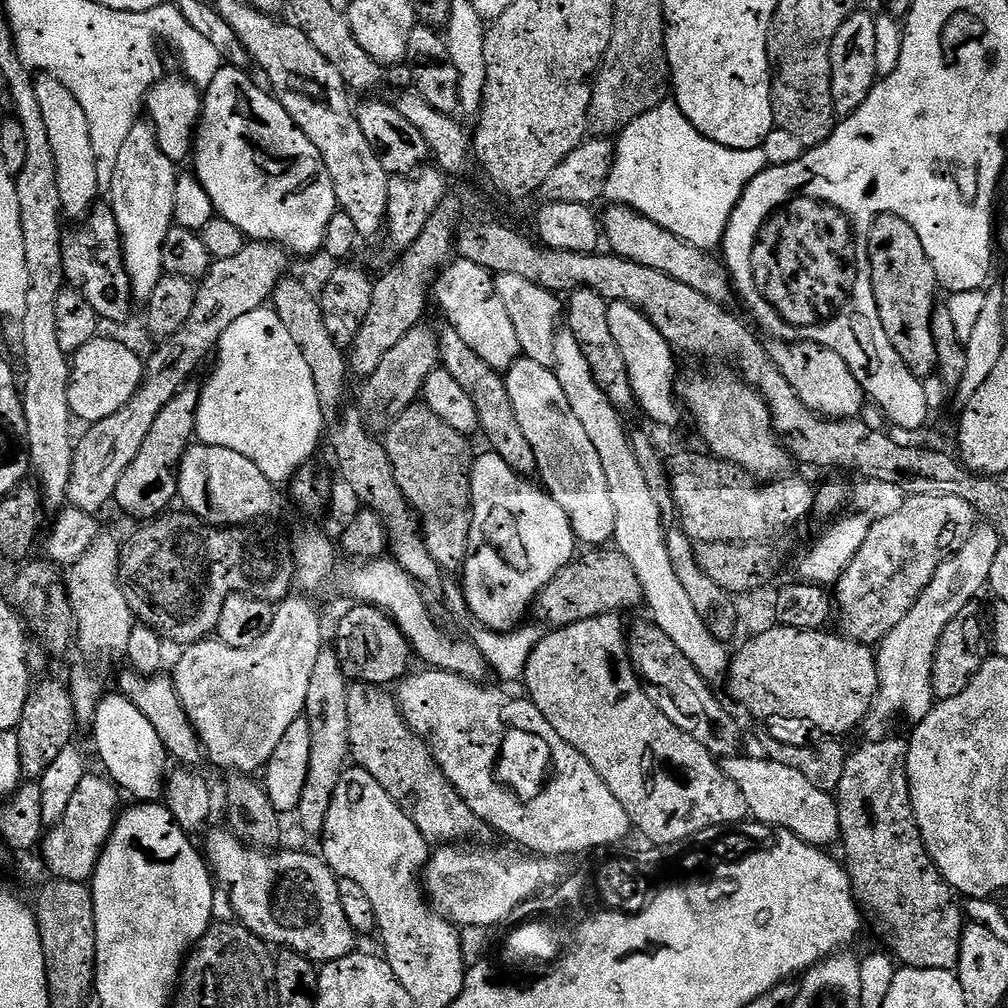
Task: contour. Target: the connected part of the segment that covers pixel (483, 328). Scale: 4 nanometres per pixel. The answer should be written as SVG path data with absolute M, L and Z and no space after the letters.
M453 259L440 269L434 281L434 304L444 311L447 327L454 329L458 338L496 372L507 373L514 361L521 359L518 334L502 298L496 296L496 282L493 273L478 266L478 262Z

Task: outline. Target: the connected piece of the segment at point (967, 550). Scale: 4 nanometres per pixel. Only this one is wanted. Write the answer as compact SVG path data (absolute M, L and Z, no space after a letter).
M977 527L966 546L955 549L942 566L938 566L934 578L930 578L930 586L926 586L918 602L910 606L910 614L906 614L906 618L902 618L902 622L898 622L898 626L894 626L894 630L880 641L875 649L880 689L870 713L873 721L905 716L911 722L919 722L930 714L934 703L932 671L942 634L946 626L950 626L950 622L954 622L954 618L958 618L958 614L977 599L976 595L988 588L990 569L1000 547L1000 533L995 528Z

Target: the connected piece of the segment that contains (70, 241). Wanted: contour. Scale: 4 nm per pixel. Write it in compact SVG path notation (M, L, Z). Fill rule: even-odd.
M97 203L87 219L77 223L75 228L76 232L69 236L67 233L62 240L65 281L71 287L77 288L86 298L86 302L90 302L90 306L94 306L101 321L126 323L132 316L134 297L124 261L124 244L120 241L118 222L114 218L111 203Z

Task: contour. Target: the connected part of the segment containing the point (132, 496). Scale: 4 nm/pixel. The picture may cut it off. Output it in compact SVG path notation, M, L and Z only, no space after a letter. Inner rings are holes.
M195 383L185 384L184 389L166 406L162 406L162 414L154 421L150 434L142 441L134 462L122 474L118 482L118 490L114 497L115 507L120 507L128 516L133 516L139 522L155 520L173 507L178 496L178 474L180 460L189 444L193 443L196 435L196 411L200 401L200 388Z

